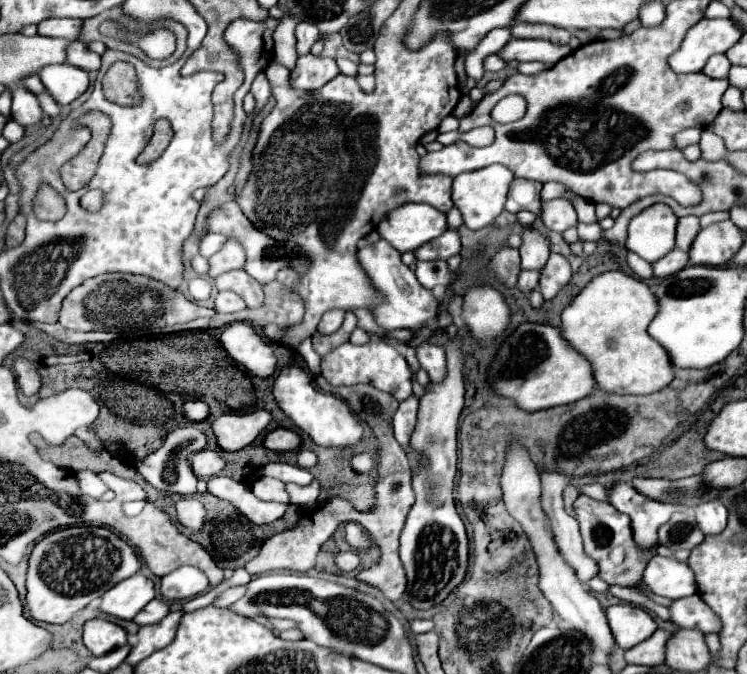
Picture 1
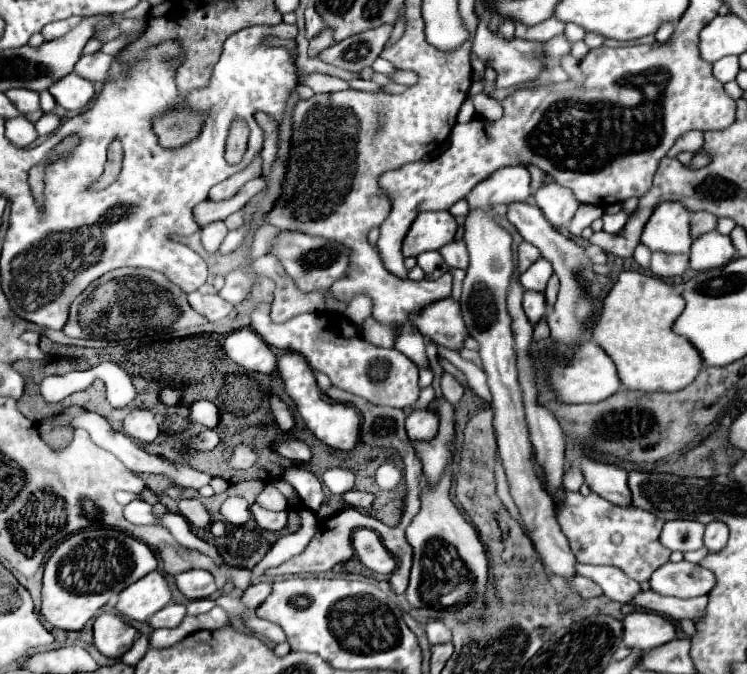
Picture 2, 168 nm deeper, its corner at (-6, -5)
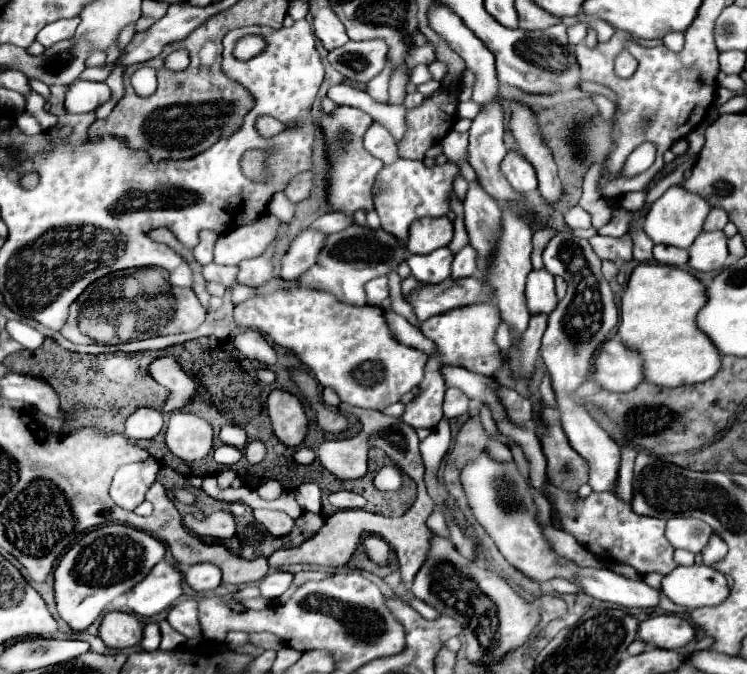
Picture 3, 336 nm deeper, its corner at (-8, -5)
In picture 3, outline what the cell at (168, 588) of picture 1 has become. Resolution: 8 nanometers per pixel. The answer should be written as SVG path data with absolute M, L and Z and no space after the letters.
M209 562L193 564L185 572L185 580L195 592L209 592L221 584L221 570Z

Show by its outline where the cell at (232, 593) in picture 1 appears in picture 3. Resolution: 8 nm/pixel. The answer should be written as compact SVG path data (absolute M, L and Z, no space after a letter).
M279 570L271 572L259 582L259 592L263 598L275 600L289 588L291 580L293 580L293 574L289 574L289 572L279 572Z

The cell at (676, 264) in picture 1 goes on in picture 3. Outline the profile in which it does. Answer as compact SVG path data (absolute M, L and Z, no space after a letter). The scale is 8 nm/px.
M663 244L655 245L653 248L653 257L659 264L665 264L665 266L685 266L689 256L687 256L687 250L681 250L674 246L663 246Z

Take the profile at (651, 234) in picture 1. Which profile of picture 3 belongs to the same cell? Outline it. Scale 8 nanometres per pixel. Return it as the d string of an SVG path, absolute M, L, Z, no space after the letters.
M671 186L647 212L643 218L643 230L655 244L665 246L677 246L677 248L689 248L693 240L701 234L701 226L709 214L709 204L699 196L691 194L681 186Z

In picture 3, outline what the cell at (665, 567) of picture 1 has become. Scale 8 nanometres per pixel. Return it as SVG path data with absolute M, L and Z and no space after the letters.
M677 566L673 572L663 576L663 594L689 610L701 606L717 606L729 596L727 580L721 572L711 566Z

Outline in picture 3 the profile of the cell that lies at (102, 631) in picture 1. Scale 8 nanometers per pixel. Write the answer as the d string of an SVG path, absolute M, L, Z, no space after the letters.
M109 612L103 616L99 626L99 638L107 648L129 648L137 646L143 638L143 624L135 614Z

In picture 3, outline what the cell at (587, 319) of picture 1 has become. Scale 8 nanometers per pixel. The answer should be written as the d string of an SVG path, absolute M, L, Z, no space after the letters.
M639 264L621 298L619 340L643 360L643 378L651 384L675 388L699 384L717 374L721 356L711 340L697 330L695 316L705 304L705 286L681 268L661 264Z

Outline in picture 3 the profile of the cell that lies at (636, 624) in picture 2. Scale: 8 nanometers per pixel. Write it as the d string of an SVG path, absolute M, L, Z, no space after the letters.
M663 614L663 616L653 616L653 618L643 620L639 624L637 636L643 642L653 644L657 648L679 650L687 646L689 642L693 642L695 626L691 626L691 622L681 616Z

